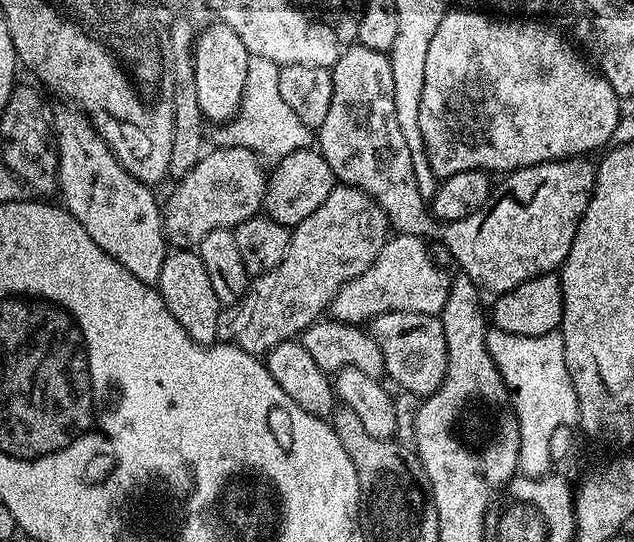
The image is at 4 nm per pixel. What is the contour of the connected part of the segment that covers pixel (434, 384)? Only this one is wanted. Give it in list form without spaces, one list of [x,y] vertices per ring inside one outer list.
[[[409,311],[382,313],[370,320],[370,334],[382,353],[384,375],[392,378],[401,392],[427,397],[440,388],[446,377],[448,342],[439,317]]]

